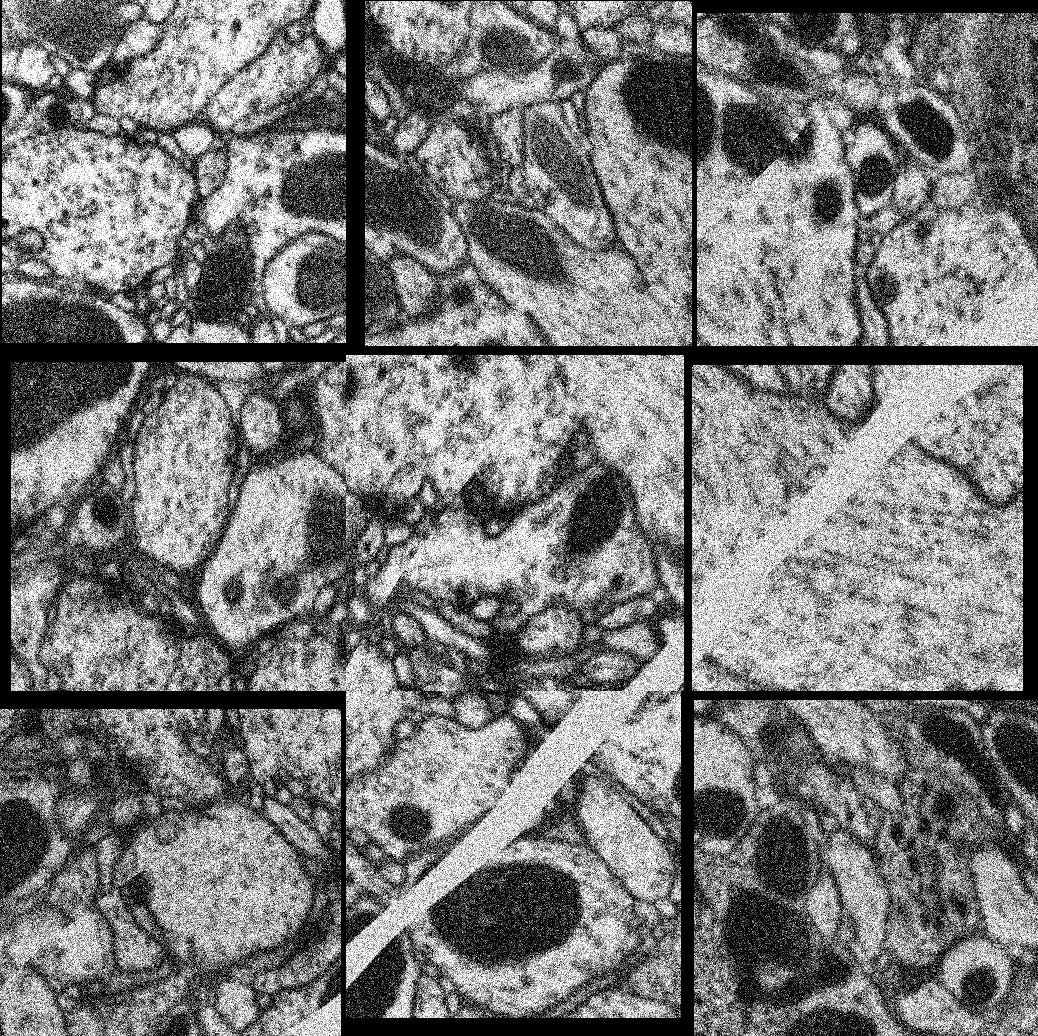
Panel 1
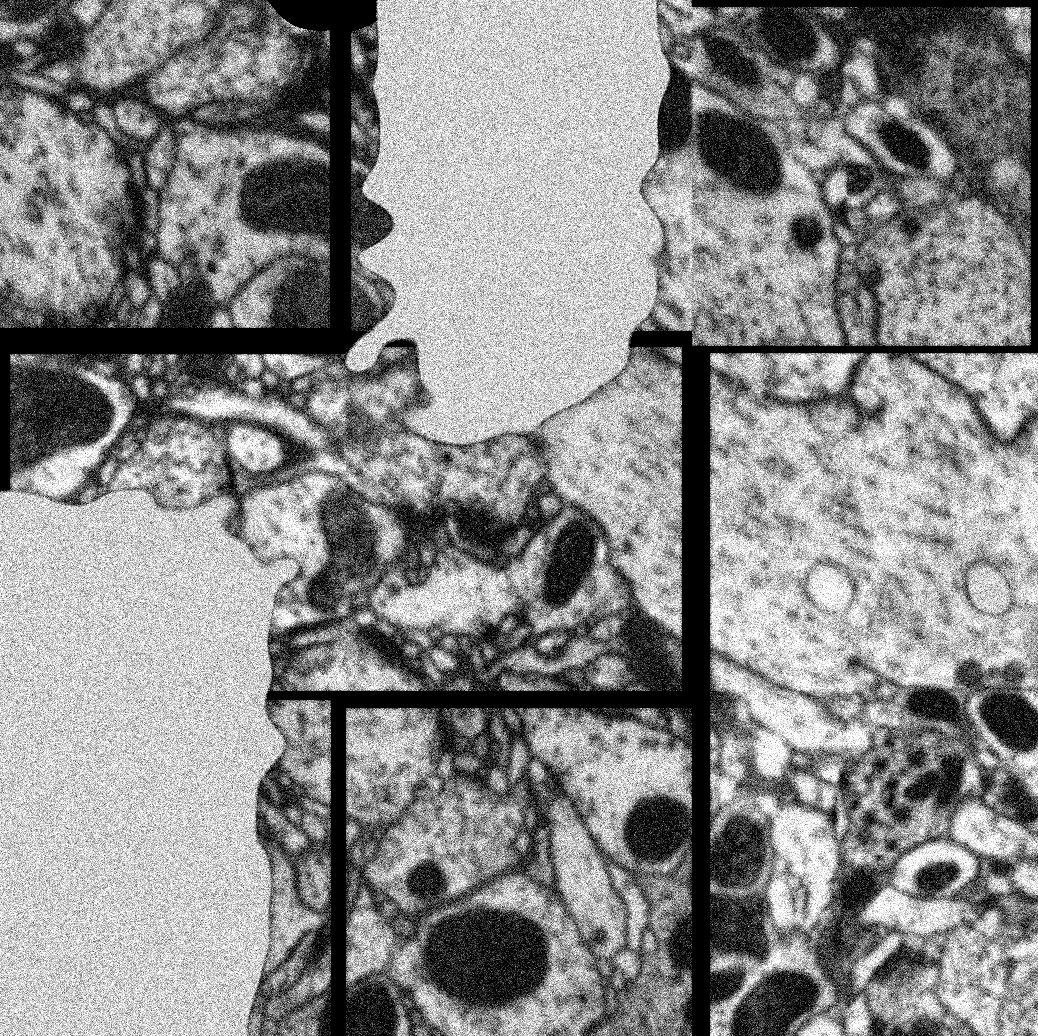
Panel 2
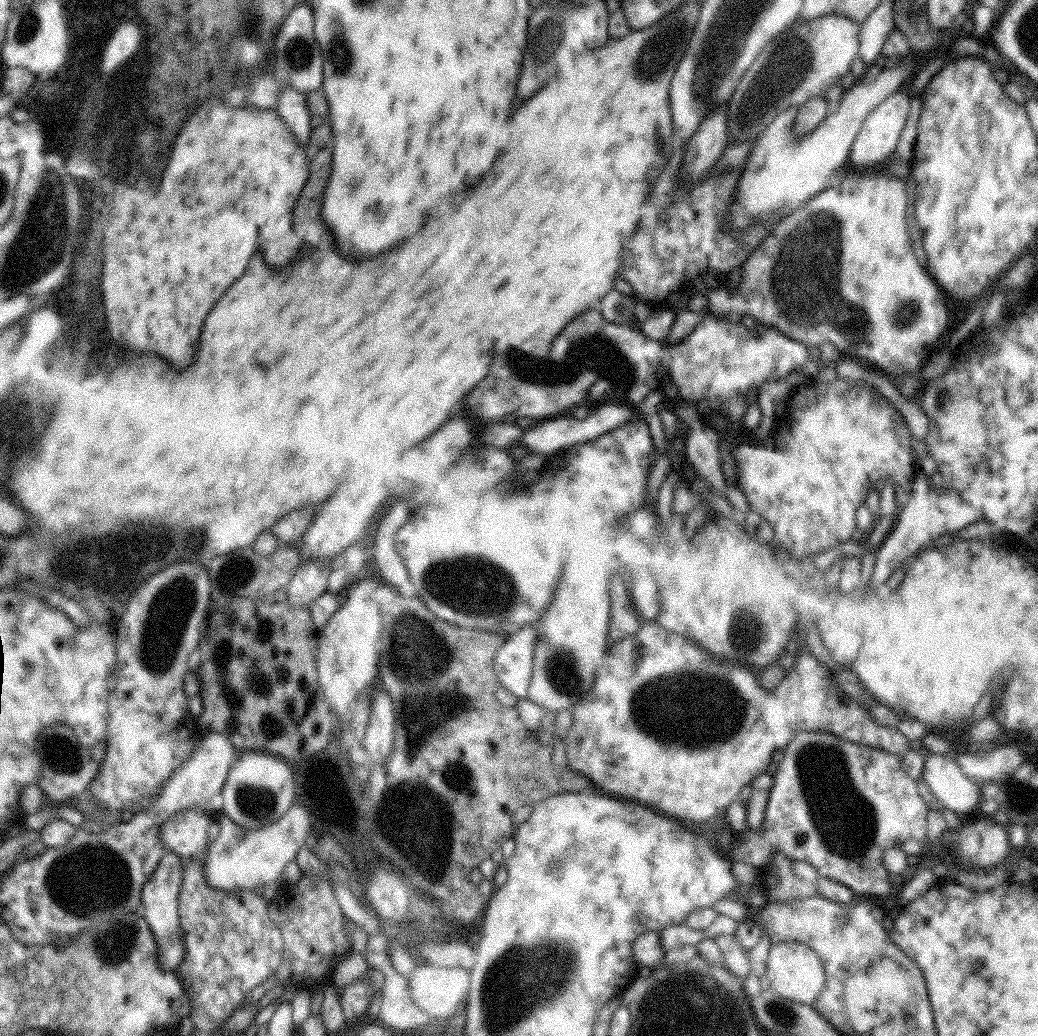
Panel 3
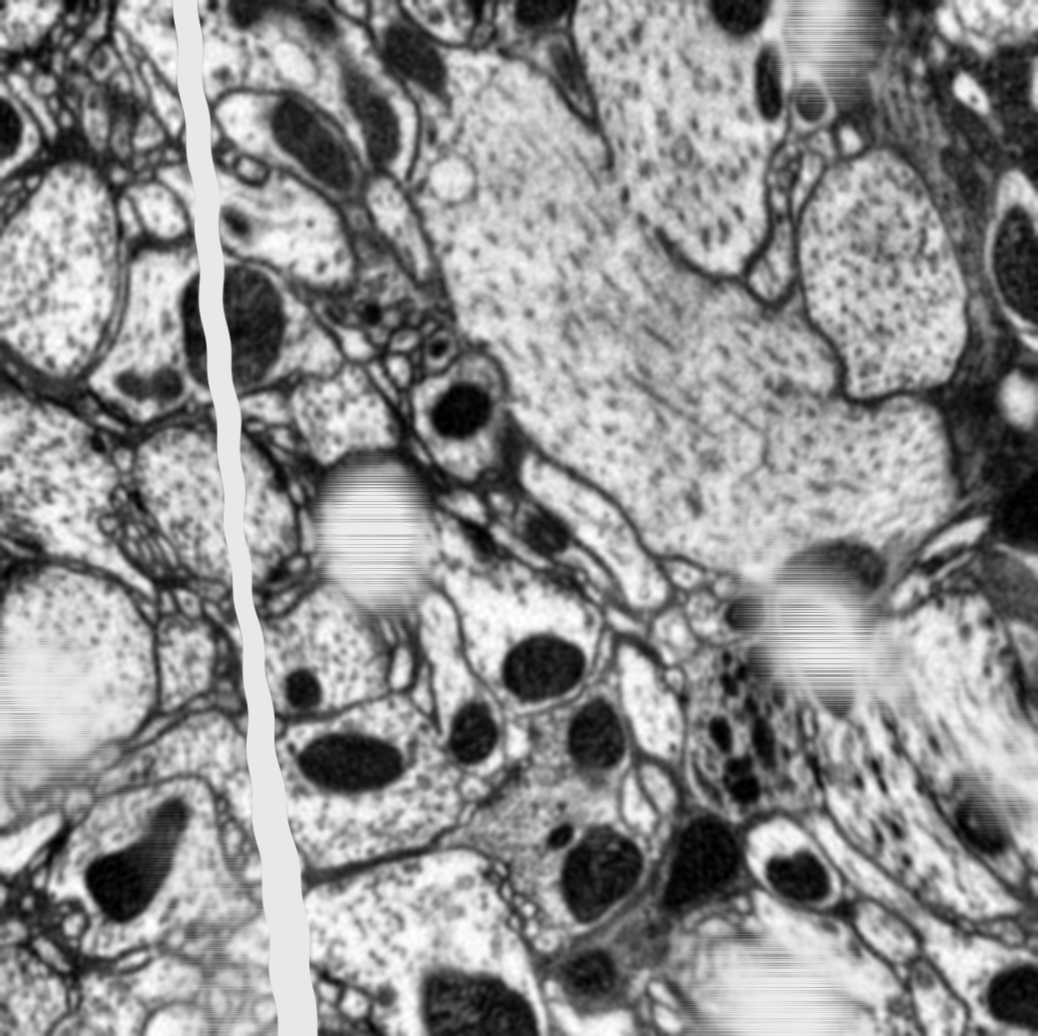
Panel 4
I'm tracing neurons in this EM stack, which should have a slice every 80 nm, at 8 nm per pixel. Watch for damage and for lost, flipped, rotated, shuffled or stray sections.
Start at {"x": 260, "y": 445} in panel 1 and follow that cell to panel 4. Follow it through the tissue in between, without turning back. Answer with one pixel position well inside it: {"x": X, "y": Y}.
{"x": 161, "y": 216}

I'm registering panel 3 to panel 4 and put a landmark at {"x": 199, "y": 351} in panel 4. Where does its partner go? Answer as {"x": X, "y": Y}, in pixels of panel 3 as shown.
{"x": 824, "y": 289}

